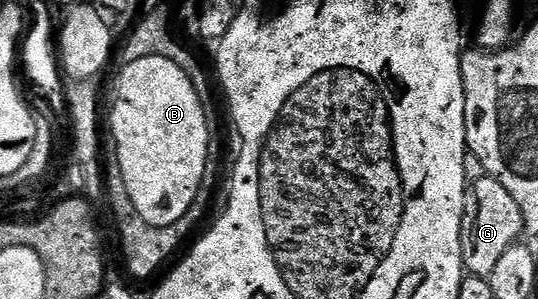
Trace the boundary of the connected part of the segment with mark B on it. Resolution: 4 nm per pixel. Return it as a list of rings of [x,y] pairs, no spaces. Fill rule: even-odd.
[[[141,58],[132,64],[123,64],[120,69],[119,85],[115,88],[115,105],[111,108],[111,136],[115,139],[113,147],[119,156],[121,174],[125,178],[125,190],[129,190],[129,198],[133,198],[133,206],[137,206],[137,214],[141,214],[141,218],[145,218],[145,222],[149,222],[149,226],[164,228],[170,224],[177,224],[189,210],[189,206],[193,206],[193,202],[201,195],[202,188],[199,187],[202,186],[203,175],[207,172],[207,155],[211,152],[211,132],[207,129],[208,109],[201,102],[193,82],[185,74],[185,70],[181,70],[181,66],[177,66],[177,62],[169,62],[169,58]]]

